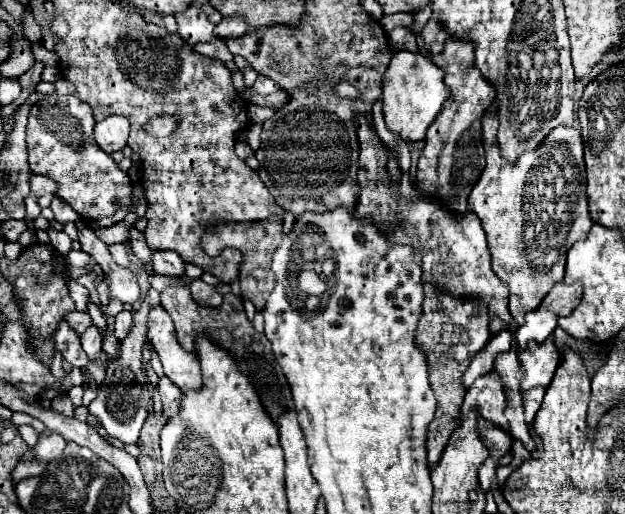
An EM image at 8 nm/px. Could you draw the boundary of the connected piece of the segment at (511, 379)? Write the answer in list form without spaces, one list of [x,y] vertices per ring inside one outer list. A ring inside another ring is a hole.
[[[516,346],[510,348],[508,352],[502,352],[498,354],[496,362],[494,362],[494,372],[500,374],[504,386],[508,392],[514,392],[516,388],[520,388],[520,380],[522,380],[522,368],[518,364],[518,358],[516,358]]]

